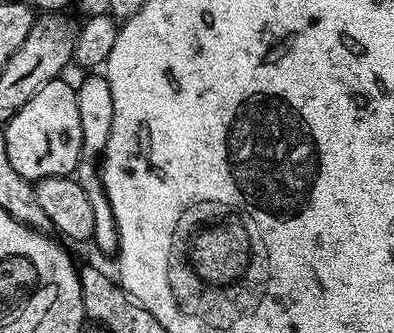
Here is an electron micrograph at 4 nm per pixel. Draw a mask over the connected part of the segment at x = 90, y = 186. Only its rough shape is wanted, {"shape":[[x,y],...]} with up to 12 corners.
{"shape":[[106,74],[75,87],[83,158],[73,175],[93,204],[93,243],[119,246],[100,159],[113,129]]}

